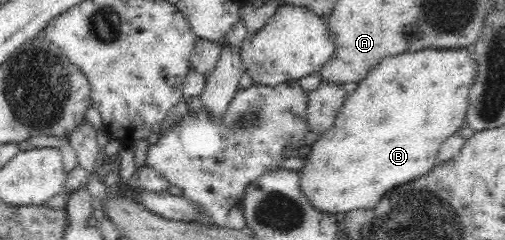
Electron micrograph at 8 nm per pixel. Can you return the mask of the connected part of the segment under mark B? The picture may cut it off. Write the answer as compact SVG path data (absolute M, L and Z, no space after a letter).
M467 49L403 53L383 58L367 77L358 83L358 88L349 94L330 130L325 131L313 144L311 153L300 169L301 193L315 209L325 213L373 209L377 201L393 187L427 175L436 166L440 145L461 129L469 90L476 78L476 63Z

